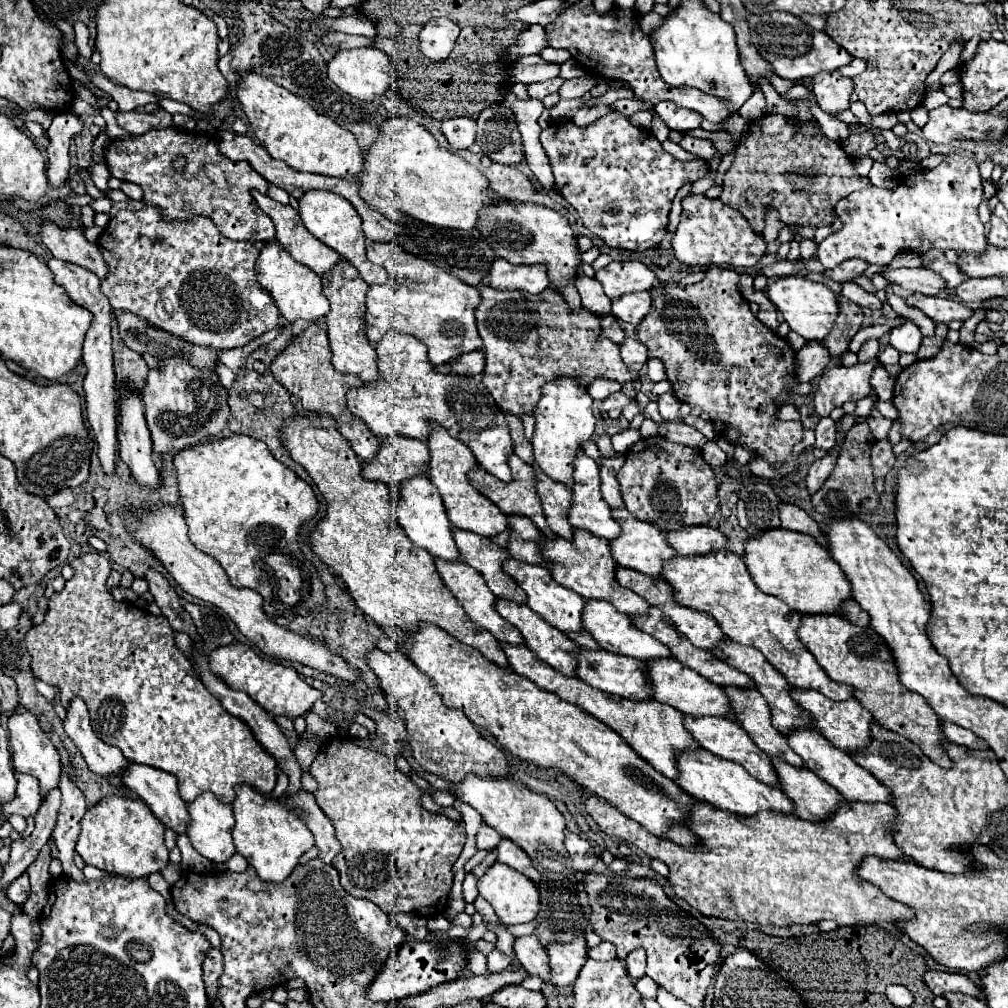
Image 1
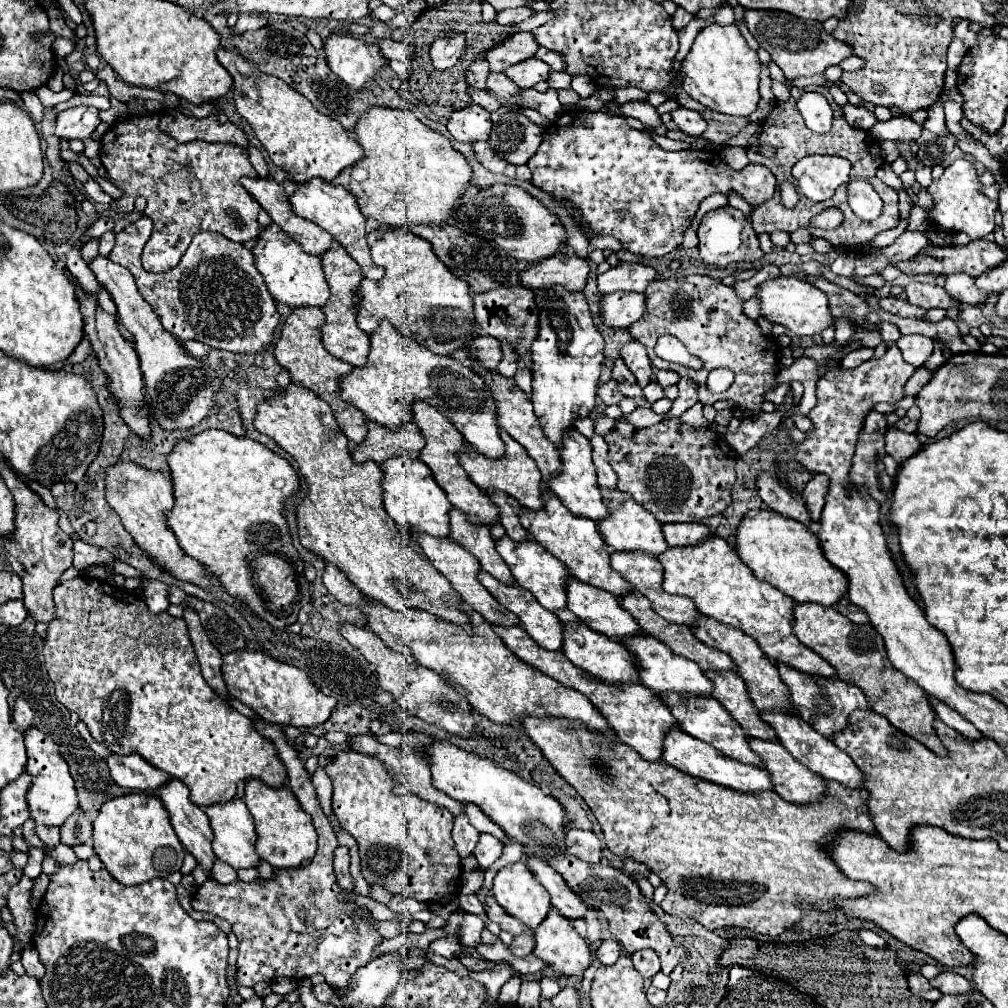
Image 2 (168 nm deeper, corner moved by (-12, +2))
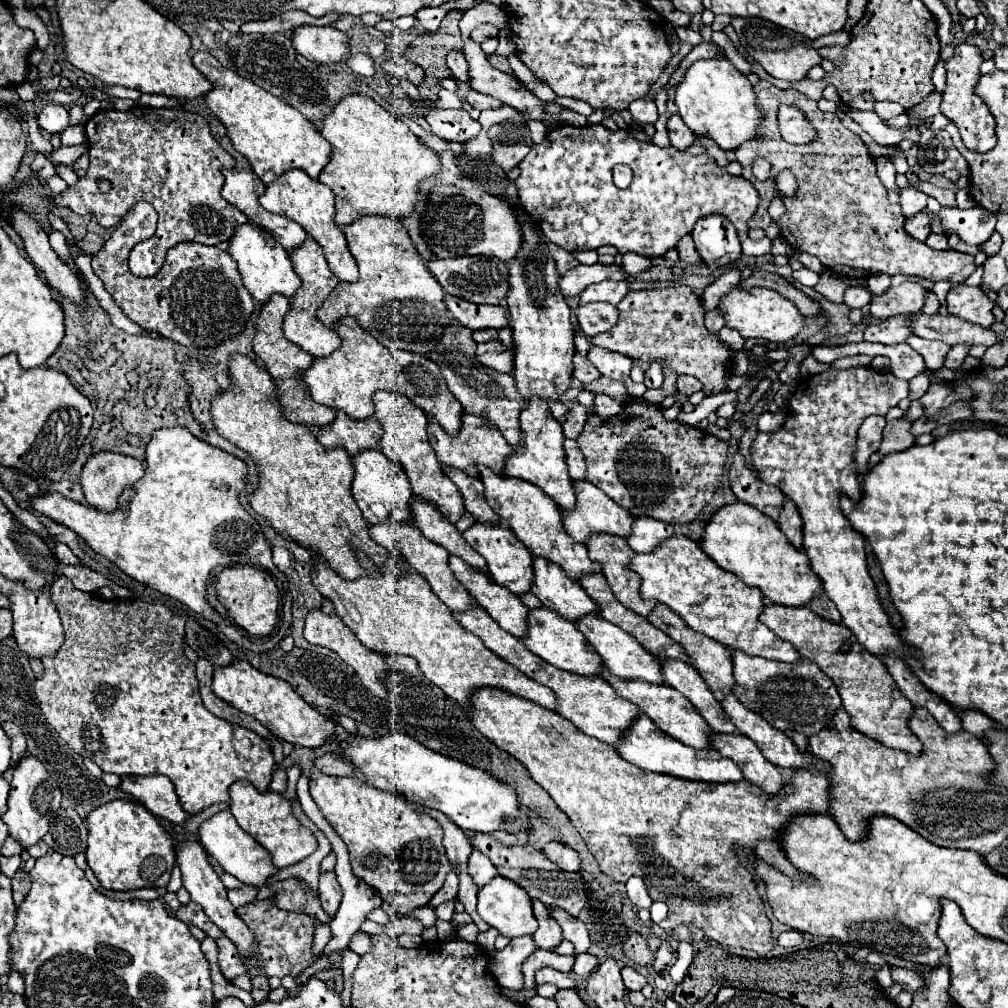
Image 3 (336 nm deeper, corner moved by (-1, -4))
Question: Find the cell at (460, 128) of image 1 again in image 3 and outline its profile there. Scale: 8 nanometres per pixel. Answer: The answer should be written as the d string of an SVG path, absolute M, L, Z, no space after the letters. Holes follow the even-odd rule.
M431 109L425 119L431 131L447 141L465 143L481 131L481 125L473 121L465 109Z

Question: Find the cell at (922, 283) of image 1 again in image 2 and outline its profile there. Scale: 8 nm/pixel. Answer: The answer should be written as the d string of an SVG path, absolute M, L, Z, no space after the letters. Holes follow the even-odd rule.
M952 273L946 275L946 283L944 283L944 291L962 303L970 303L970 305L980 305L988 299L988 293L982 293L980 289L976 289L974 279L968 273Z

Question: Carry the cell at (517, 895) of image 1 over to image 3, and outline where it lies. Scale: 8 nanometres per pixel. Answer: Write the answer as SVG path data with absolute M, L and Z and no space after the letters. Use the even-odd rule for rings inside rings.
M499 875L479 889L477 911L491 927L509 939L537 931L537 919L527 891Z

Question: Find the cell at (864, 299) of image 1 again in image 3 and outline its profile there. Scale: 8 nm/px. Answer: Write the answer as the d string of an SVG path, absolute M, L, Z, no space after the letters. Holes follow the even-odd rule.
M917 315L915 317L915 331L917 337L943 341L947 345L985 345L991 347L999 343L999 337L985 327L971 325L965 319L955 315Z

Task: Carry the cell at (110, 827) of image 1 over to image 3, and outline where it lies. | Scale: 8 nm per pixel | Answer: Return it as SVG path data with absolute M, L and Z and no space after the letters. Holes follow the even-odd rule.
M129 799L109 801L91 811L87 817L87 827L87 865L105 889L159 889L169 883L169 875L175 865L175 845L171 835L159 825L157 817L151 815L143 805Z

